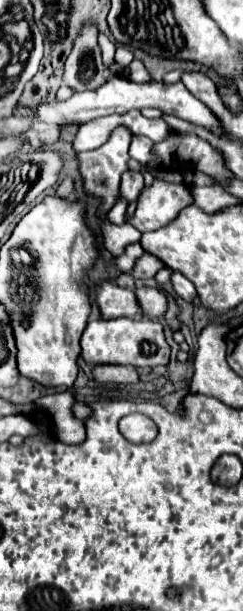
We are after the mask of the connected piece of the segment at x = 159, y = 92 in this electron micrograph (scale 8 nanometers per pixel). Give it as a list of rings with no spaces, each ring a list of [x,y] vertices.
[[[113,77],[109,79],[105,85],[101,85],[99,89],[93,89],[93,91],[79,91],[79,93],[73,93],[69,99],[65,101],[53,101],[53,103],[39,103],[35,109],[33,109],[33,117],[37,117],[39,121],[43,123],[49,123],[49,125],[63,125],[63,123],[71,123],[75,121],[75,125],[83,125],[91,119],[97,119],[97,117],[105,117],[105,115],[121,115],[121,113],[127,113],[131,109],[143,109],[143,107],[157,107],[161,109],[163,113],[169,113],[169,115],[175,115],[175,117],[181,117],[181,119],[187,119],[191,123],[197,123],[197,125],[203,125],[203,127],[209,127],[213,129],[215,133],[221,133],[221,125],[219,121],[215,119],[215,115],[211,115],[211,111],[207,111],[207,107],[203,103],[199,103],[199,99],[195,99],[181,81],[177,83],[163,83],[163,81],[149,81],[149,83],[133,83],[129,81],[127,77]]]

